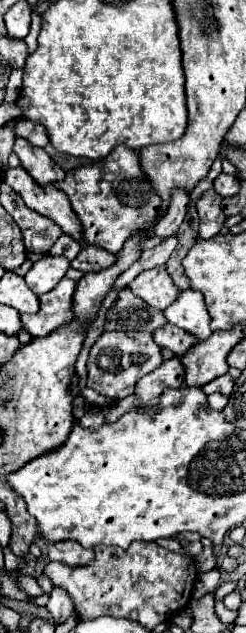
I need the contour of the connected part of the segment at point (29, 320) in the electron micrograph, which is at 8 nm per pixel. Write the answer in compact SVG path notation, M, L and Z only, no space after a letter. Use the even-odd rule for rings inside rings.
M63 277L63 281L51 289L49 293L39 297L39 311L35 315L21 315L21 323L29 335L49 335L53 329L65 325L67 321L73 319L71 313L71 297L73 297L75 281Z

